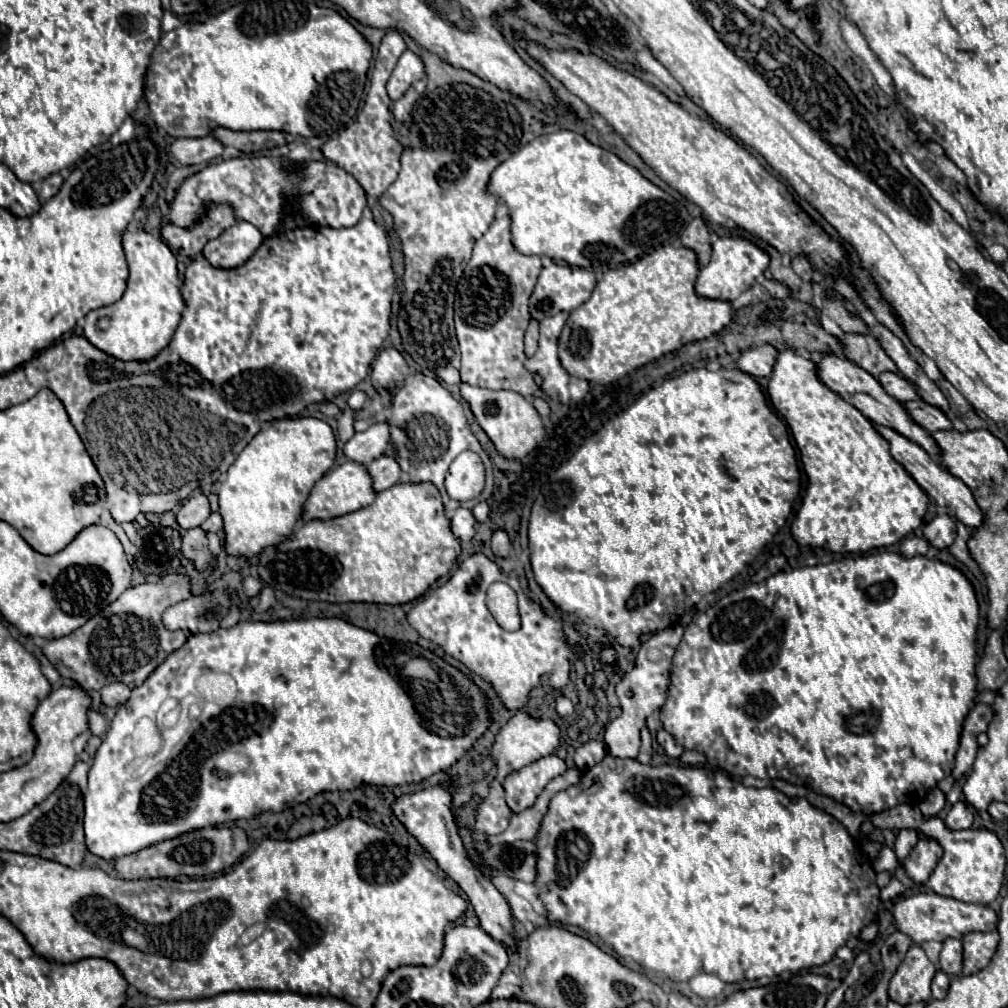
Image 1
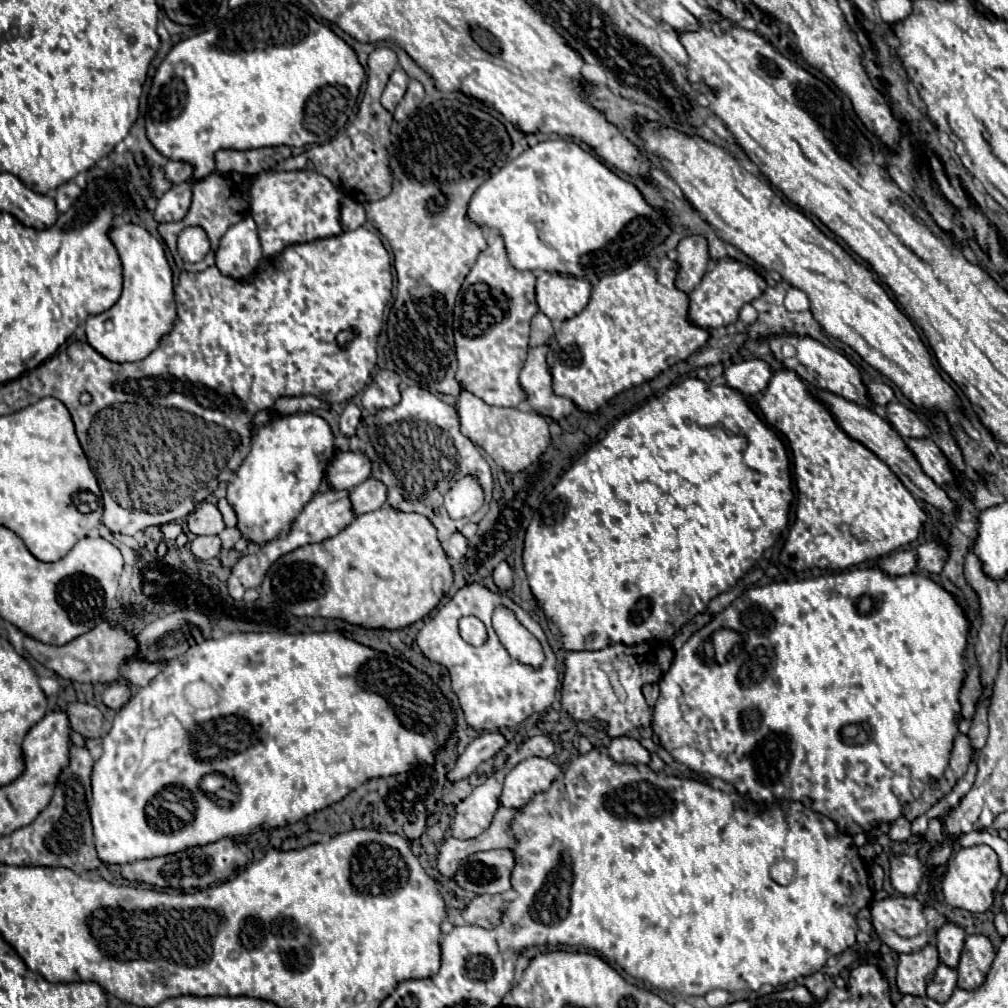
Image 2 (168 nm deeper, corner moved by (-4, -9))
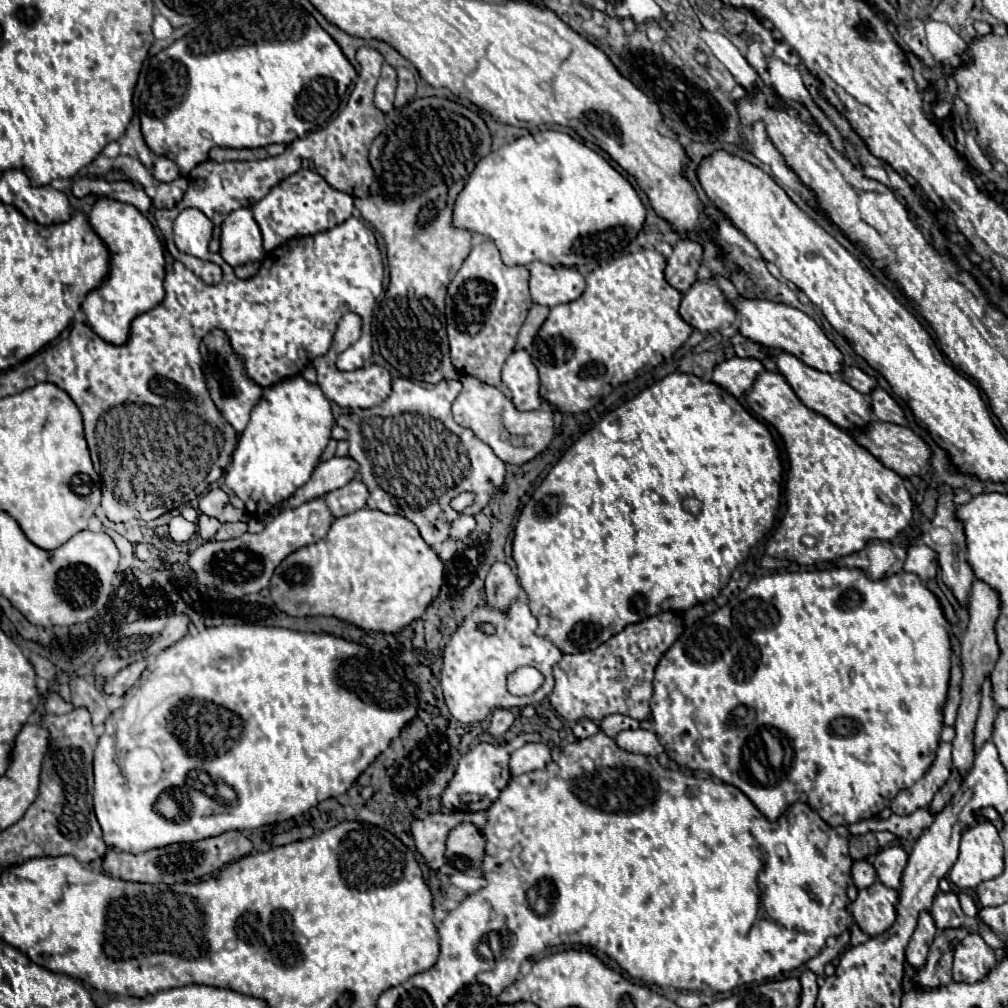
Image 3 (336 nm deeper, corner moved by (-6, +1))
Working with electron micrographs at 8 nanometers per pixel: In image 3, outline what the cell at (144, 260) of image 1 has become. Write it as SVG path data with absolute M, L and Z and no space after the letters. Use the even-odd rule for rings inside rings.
M99 198L91 206L87 220L109 250L109 274L101 286L85 296L81 308L95 334L99 334L105 342L125 344L131 320L155 308L165 298L163 244L159 242L153 224L135 206L113 198Z

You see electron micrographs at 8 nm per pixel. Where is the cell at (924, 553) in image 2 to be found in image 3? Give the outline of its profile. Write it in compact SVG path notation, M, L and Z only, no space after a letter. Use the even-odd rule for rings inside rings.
M915 544L907 550L907 560L903 570L917 574L923 582L931 580L937 576L937 554L925 546L925 544Z

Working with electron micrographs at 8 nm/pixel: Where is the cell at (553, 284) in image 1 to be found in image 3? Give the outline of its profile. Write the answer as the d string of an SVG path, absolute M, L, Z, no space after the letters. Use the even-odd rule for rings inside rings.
M531 262L529 266L529 292L535 304L557 306L577 300L585 290L585 278L575 267L562 265L547 266L541 262Z

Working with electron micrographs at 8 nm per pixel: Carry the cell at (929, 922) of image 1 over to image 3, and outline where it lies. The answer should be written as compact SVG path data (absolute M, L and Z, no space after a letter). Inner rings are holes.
M873 882L869 888L859 890L847 910L865 934L877 936L895 922L895 902L897 890L887 888L881 882Z

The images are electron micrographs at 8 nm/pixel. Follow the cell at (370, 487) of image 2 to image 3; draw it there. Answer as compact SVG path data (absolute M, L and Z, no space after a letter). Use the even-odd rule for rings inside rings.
M357 478L345 484L343 488L337 488L325 494L325 502L327 502L327 508L331 510L331 516L341 518L341 516L347 516L365 508L367 496L369 496L367 486Z

